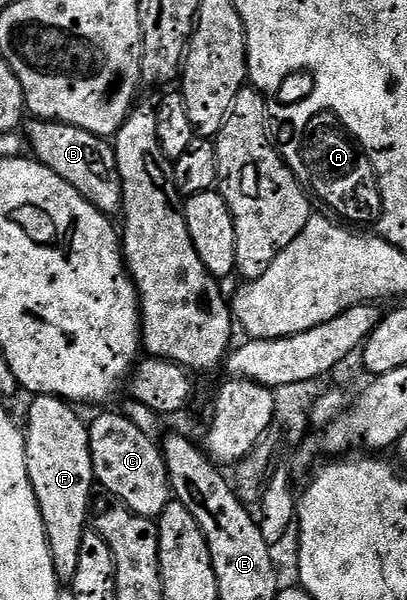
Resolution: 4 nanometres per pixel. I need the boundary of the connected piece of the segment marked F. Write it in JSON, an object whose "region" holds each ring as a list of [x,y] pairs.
{"region":[[[37,395],[32,398],[33,401],[29,405],[29,429],[24,430],[25,434],[25,462],[27,463],[27,475],[31,479],[31,487],[35,491],[35,499],[39,503],[39,511],[43,515],[43,527],[47,535],[47,543],[51,551],[51,563],[55,567],[55,575],[58,582],[71,583],[75,579],[75,571],[79,567],[79,547],[83,543],[83,535],[87,531],[87,526],[91,521],[91,504],[89,500],[93,497],[93,489],[95,490],[95,482],[93,480],[93,464],[91,463],[91,451],[89,450],[89,427],[88,424],[76,413],[74,406],[70,402],[60,397],[46,397]]]}

